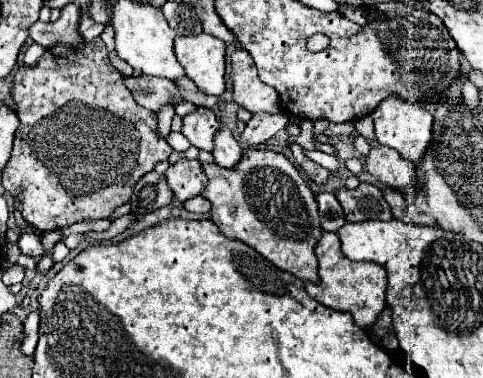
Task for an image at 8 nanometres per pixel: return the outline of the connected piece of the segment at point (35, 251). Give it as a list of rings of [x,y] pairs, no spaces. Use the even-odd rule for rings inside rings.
[[[22,234],[22,238],[18,240],[18,246],[23,254],[32,256],[36,260],[40,260],[40,256],[43,253],[43,246],[40,238],[34,236],[34,234]],[[26,242],[26,244],[22,244]]]

